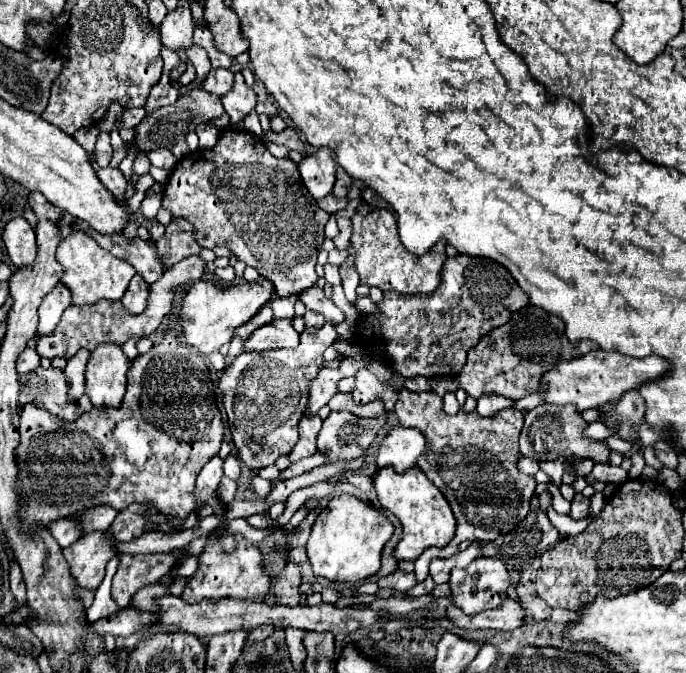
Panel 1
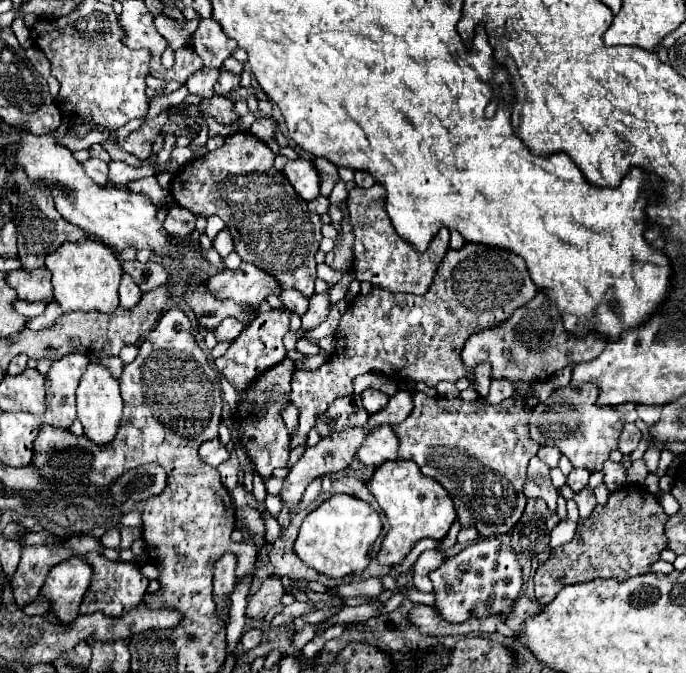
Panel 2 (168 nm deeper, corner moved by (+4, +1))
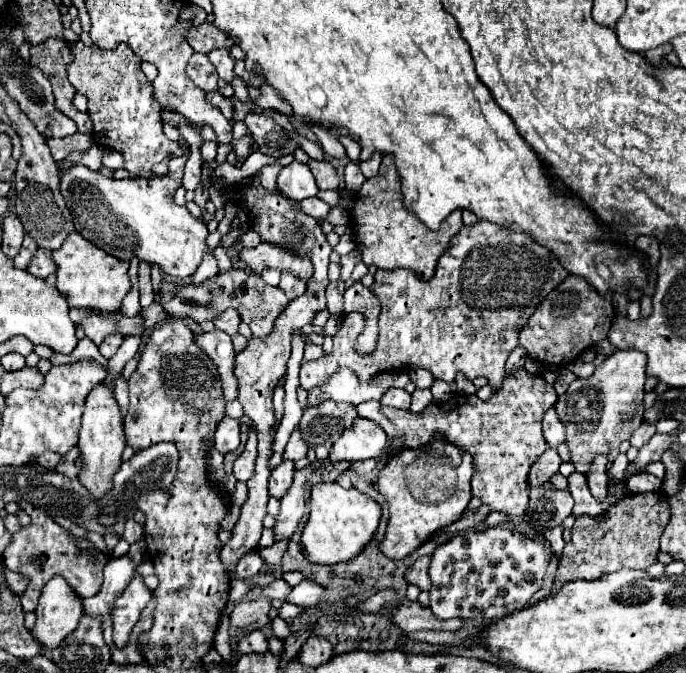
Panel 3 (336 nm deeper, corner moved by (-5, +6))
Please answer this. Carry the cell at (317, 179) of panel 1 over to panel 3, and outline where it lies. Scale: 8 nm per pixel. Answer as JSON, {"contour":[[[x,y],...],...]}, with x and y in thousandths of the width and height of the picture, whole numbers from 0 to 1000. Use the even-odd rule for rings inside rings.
{"contour":[[[433,238],[407,256],[404,282],[418,297],[430,297],[430,300],[445,297],[450,291],[462,291],[462,285],[465,285],[462,273],[456,267],[456,259],[450,256],[450,247],[439,244]]]}

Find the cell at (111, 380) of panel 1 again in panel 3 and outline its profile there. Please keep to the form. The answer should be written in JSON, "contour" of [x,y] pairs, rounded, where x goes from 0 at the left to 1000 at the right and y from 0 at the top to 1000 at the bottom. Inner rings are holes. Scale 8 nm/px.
{"contour":[[[153,571],[136,577],[136,582],[127,588],[112,663],[115,663],[115,681],[121,684],[121,698],[112,704],[112,713],[124,719],[136,743],[147,743],[147,737],[153,737],[165,725],[165,704],[176,692],[176,672],[182,666],[182,642],[176,630],[173,600]]]}

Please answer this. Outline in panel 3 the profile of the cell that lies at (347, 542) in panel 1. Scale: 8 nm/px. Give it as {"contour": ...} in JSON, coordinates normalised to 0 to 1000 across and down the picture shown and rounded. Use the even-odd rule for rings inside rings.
{"contour":[[[491,716],[459,719],[450,740],[450,773],[439,790],[445,826],[459,838],[491,838],[517,829],[547,793],[555,755],[552,749],[517,725],[497,725]]]}

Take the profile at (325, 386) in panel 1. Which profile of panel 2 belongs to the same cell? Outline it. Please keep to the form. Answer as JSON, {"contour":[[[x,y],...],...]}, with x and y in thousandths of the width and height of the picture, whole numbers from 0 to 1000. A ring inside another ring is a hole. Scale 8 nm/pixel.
{"contour":[[[676,364],[647,379],[633,421],[621,438],[569,435],[545,426],[539,438],[522,438],[507,462],[499,468],[490,492],[490,525],[464,548],[434,548],[426,560],[423,596],[437,611],[434,640],[426,646],[426,664],[443,661],[449,640],[461,632],[464,620],[478,602],[513,584],[513,563],[519,557],[548,551],[574,566],[615,566],[636,575],[641,566],[691,563],[701,591],[711,587],[716,571],[716,545],[703,539],[691,554],[681,556],[671,542],[671,519],[676,507],[697,492],[726,483],[746,468],[758,453],[778,444],[781,423],[764,400],[764,388],[749,376],[708,364]]]}

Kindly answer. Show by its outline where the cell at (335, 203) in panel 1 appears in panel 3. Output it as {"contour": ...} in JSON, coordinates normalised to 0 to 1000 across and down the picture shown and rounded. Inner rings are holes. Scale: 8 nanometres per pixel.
{"contour":[[[459,291],[459,294],[445,294],[445,297],[439,297],[439,300],[433,300],[433,306],[436,306],[436,312],[439,312],[442,318],[456,321],[456,324],[474,324],[477,315],[480,315],[480,306],[477,306],[471,297],[465,297],[462,291]]]}

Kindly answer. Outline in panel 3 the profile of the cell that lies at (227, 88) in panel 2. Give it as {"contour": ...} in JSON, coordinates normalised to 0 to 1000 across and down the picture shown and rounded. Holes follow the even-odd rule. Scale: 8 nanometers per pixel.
{"contour":[[[313,74],[313,77],[305,77],[302,86],[305,86],[308,95],[316,101],[316,110],[319,110],[322,119],[337,122],[337,119],[343,116],[343,107],[340,107],[343,89],[334,83],[331,74]]]}

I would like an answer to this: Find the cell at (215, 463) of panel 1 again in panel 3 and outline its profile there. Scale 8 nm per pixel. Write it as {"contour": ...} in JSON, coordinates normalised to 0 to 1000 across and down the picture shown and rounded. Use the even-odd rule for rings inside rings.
{"contour":[[[357,617],[348,621],[348,624],[334,621],[334,618],[328,618],[328,621],[322,624],[322,630],[319,630],[316,639],[313,639],[313,666],[316,666],[319,672],[331,675],[331,672],[345,669],[348,657],[351,657],[351,654],[348,654],[348,645],[351,645],[348,633],[354,629],[369,632],[366,623]]]}

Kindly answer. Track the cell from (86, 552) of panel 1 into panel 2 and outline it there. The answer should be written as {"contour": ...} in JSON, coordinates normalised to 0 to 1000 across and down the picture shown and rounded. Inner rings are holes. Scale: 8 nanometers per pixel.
{"contour":[[[108,825],[79,840],[61,869],[61,884],[76,890],[76,905],[90,929],[102,929],[114,917],[114,899],[137,857],[137,842]]]}

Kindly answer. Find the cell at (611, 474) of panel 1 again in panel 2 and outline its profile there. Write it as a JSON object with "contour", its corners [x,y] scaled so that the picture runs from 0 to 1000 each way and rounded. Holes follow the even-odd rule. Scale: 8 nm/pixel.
{"contour":[[[834,697],[834,703],[828,706],[828,721],[834,724],[837,733],[843,733],[845,727],[851,727],[857,721],[857,712],[860,712],[857,697]]]}

